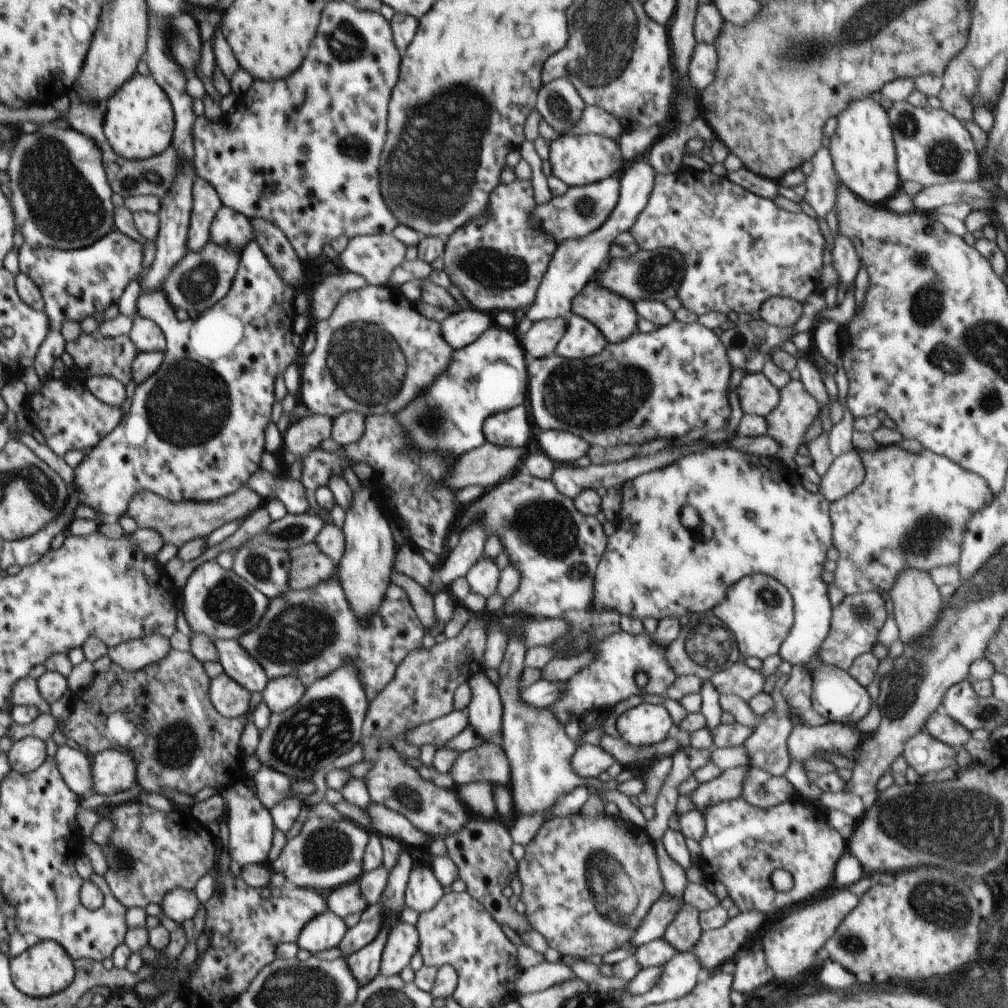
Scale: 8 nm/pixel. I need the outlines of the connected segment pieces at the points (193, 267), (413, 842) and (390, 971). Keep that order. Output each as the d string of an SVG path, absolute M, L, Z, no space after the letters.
M211 240L198 252L186 253L161 284L162 291L177 310L196 310L203 313L229 294L239 267L240 251L229 251Z
M370 804L367 811L371 816L371 832L376 832L380 836L392 836L401 844L410 846L424 846L434 840L399 812L378 804Z
M398 922L389 930L382 951L380 975L399 975L419 951L419 932L410 923Z

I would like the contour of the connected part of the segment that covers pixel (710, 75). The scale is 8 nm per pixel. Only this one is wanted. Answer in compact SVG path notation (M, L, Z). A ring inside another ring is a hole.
M697 43L689 64L689 75L697 91L703 91L716 78L718 57L714 46L708 43Z

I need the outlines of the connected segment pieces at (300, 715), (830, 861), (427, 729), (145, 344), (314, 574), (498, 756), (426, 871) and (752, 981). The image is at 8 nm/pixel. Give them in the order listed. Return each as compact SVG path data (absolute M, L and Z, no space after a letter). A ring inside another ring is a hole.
M348 659L324 678L315 680L300 702L284 712L272 713L268 726L259 733L256 758L262 765L294 781L310 781L318 770L329 770L334 760L361 742L369 700L359 668Z
M742 796L736 800L721 802L720 804L711 806L707 808L703 813L706 821L706 832L704 833L703 839L699 842L702 847L702 868L704 872L711 878L711 880L720 880L722 884L727 887L728 894L730 898L735 902L735 905L739 908L740 912L750 912L750 911L760 911L766 914L772 914L772 912L778 912L782 908L788 908L788 906L794 906L794 904L800 904L800 902L806 902L810 898L814 898L816 894L824 892L828 886L834 884L833 880L835 878L835 868L839 858L848 850L847 843L843 839L843 836L835 831L827 823L827 812L823 810L822 807L813 800L808 800L804 797L793 796L788 801L784 801L782 804L776 805L775 807L761 809L758 807L753 807L748 804ZM777 868L788 869L794 877L794 886L792 890L788 892L776 892L772 888L771 874L773 870Z
M453 710L450 714L439 719L423 722L420 726L409 731L405 738L406 742L411 745L419 747L432 745L439 749L457 734L460 734L460 731L468 725L469 716L463 711Z
M144 317L134 318L128 335L140 353L162 352L167 347L162 329L153 320Z
M316 543L289 549L288 552L291 556L289 562L290 589L297 591L311 589L337 574L338 566L316 546Z
M496 740L459 754L448 773L452 775L456 787L476 781L508 787L511 782L510 761Z
M428 866L412 869L405 888L405 905L418 913L432 910L444 896L444 887Z
M742 947L734 958L734 974L732 990L738 992L754 992L756 988L768 984L772 978L765 951L752 952L750 948Z

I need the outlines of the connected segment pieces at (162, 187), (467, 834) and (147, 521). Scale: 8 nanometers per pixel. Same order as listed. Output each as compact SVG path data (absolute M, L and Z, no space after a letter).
M108 141L102 143L100 149L108 182L113 192L116 192L116 194L119 193L124 199L144 195L157 196L159 199L162 199L171 190L173 180L179 174L181 159L173 144L163 153L142 160L125 159L124 157L118 156Z
M470 819L456 834L448 835L445 845L448 856L457 864L459 878L467 886L466 892L470 893L494 917L501 926L509 926L518 935L526 930L534 930L527 916L519 914L514 906L508 903L504 895L504 888L517 876L517 862L510 852L512 838L500 819Z
M246 485L241 486L236 492L223 499L207 503L196 501L173 503L152 491L138 491L132 495L131 501L128 503L126 515L133 518L140 529L158 531L163 536L165 544L173 544L180 548L195 538L207 537L227 522L248 517L263 506L264 502L265 500L259 494Z

